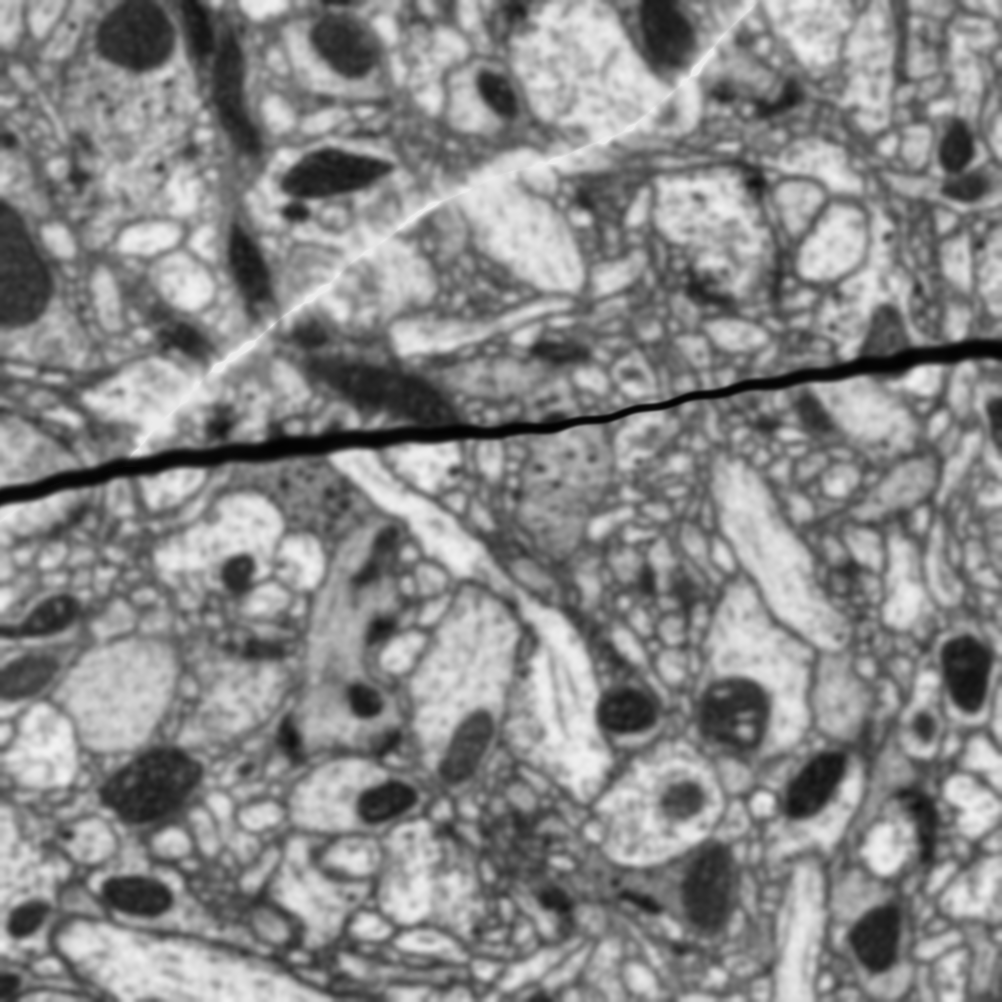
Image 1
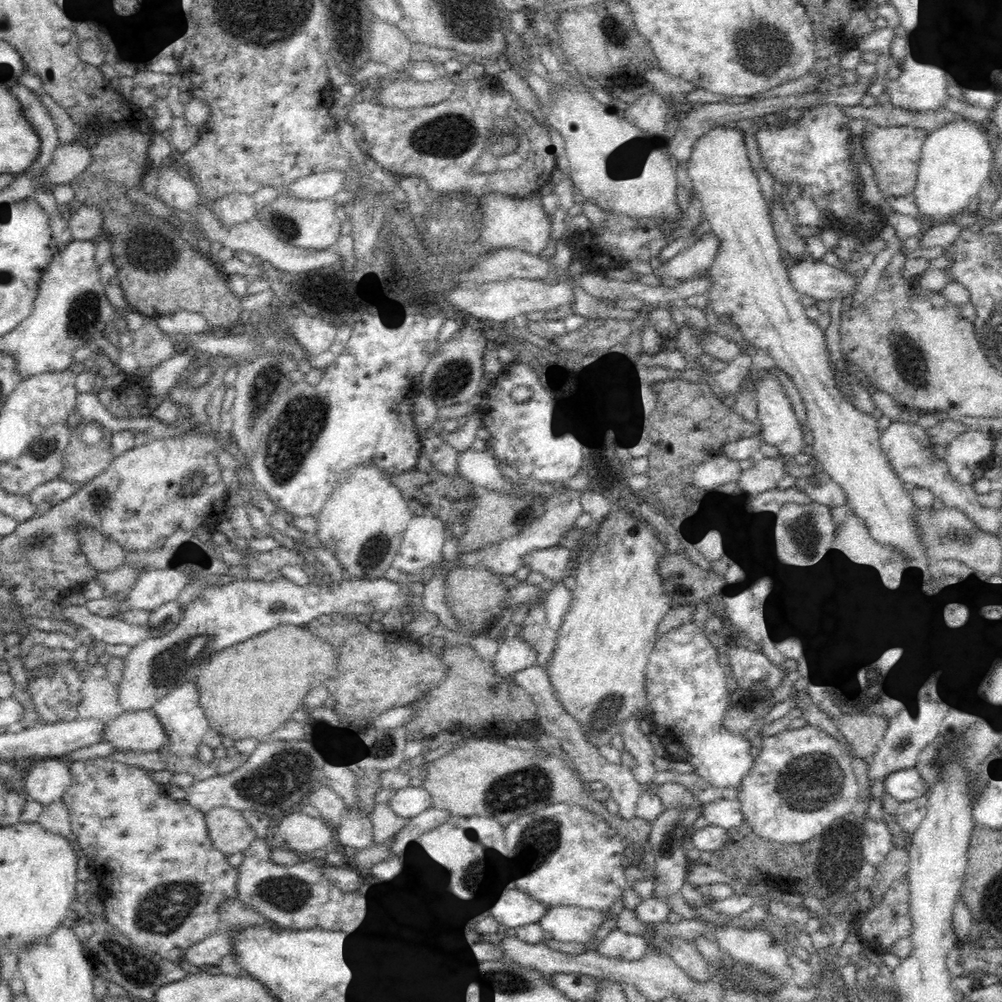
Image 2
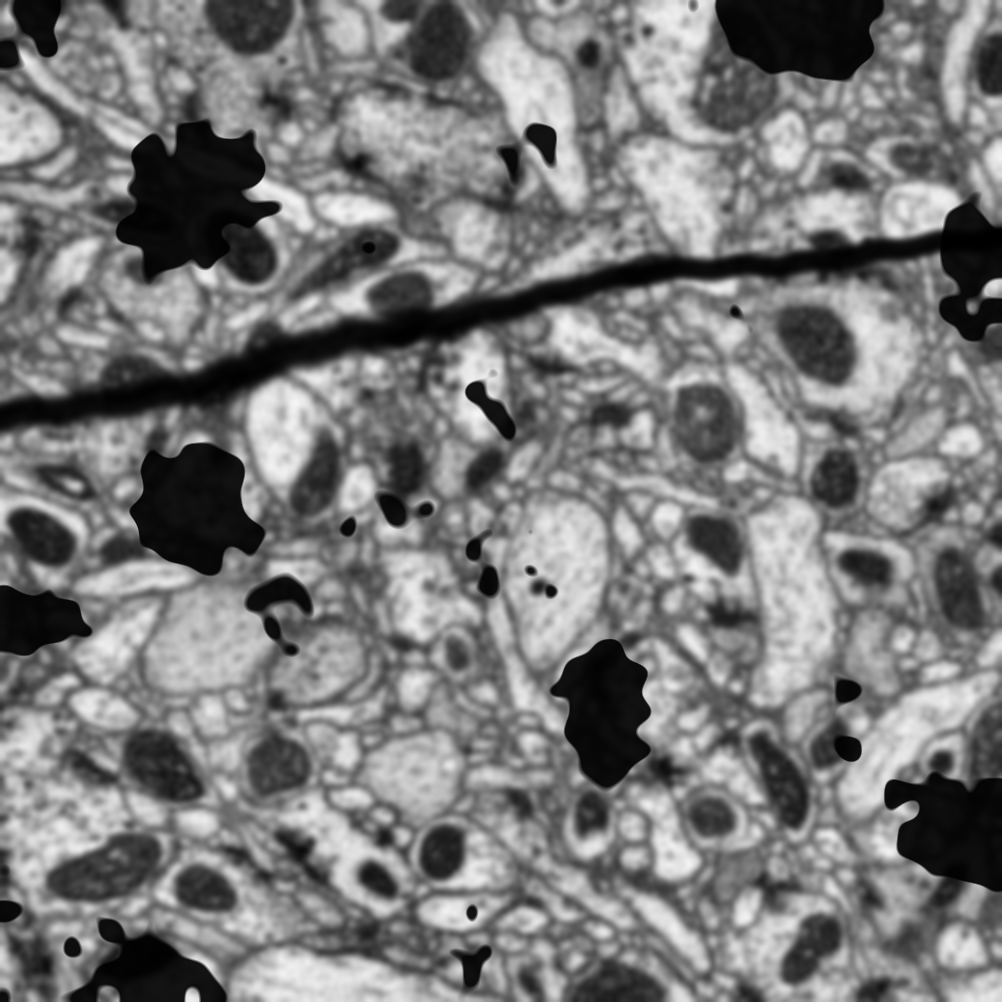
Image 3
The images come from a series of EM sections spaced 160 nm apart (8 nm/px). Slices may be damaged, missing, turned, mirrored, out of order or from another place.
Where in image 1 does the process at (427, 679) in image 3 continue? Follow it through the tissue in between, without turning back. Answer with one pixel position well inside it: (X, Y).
(402, 653)

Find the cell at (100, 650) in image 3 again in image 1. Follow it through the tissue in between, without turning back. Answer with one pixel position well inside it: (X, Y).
(45, 755)

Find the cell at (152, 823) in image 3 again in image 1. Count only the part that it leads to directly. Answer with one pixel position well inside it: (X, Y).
(86, 843)

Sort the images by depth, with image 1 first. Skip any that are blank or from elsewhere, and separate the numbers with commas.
1, 2, 3

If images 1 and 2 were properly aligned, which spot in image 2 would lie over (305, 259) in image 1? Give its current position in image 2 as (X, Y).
(436, 215)

